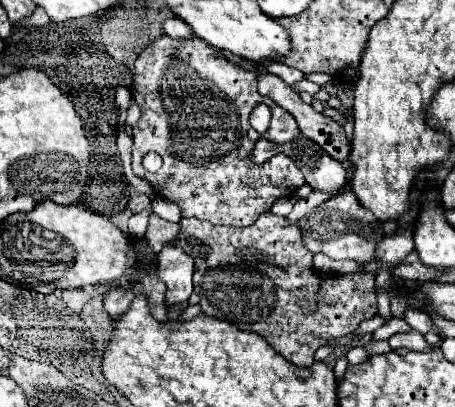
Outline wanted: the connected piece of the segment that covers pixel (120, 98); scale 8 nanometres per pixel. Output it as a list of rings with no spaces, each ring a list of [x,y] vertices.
[[[117,86],[115,89],[115,104],[117,108],[129,109],[131,102],[130,90],[125,86]]]

